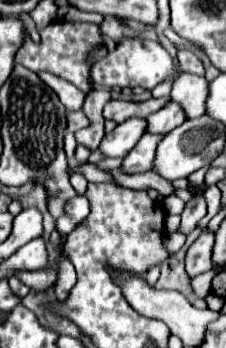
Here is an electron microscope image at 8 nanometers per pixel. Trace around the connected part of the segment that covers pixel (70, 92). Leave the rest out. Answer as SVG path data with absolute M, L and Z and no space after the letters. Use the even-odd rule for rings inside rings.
M40 71L38 77L60 97L60 101L64 103L64 107L68 111L78 111L82 107L82 101L84 101L84 93L80 89L76 89L74 85L70 85L68 81L62 81L60 77L52 75L52 73L46 73L46 71Z

